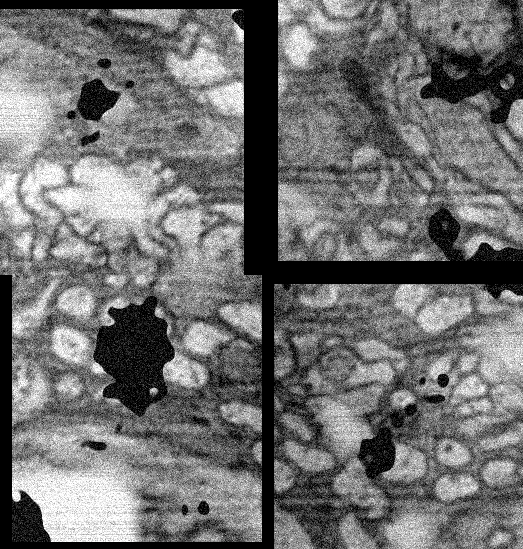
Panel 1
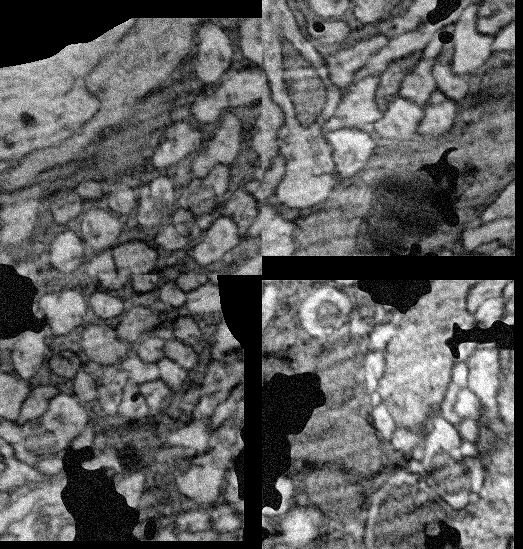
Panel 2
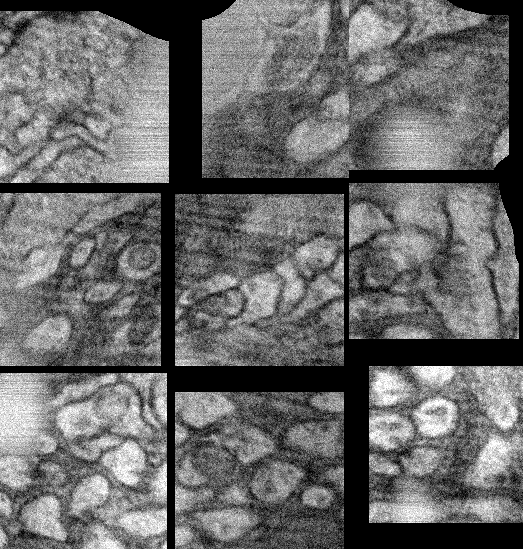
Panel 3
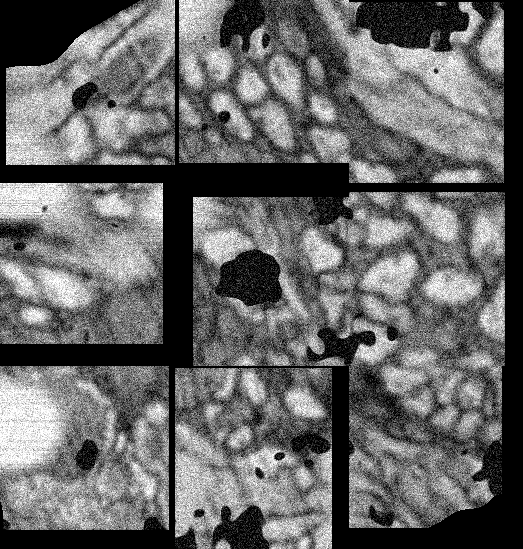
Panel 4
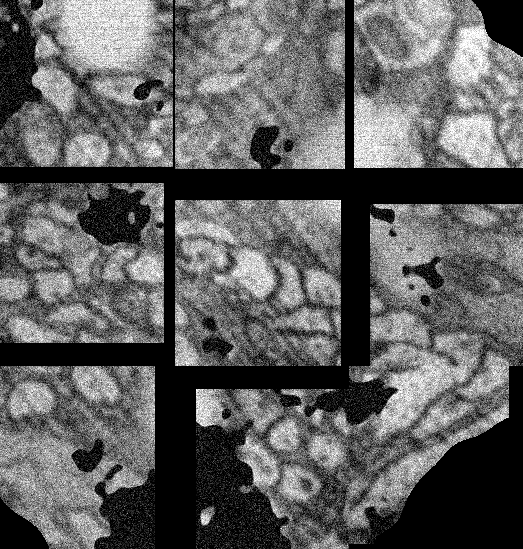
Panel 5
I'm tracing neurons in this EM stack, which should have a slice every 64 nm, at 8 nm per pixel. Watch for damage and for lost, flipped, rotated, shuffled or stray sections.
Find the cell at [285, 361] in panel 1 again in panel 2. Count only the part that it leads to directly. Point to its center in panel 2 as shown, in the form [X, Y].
[239, 206]

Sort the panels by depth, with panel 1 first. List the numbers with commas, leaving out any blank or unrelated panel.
1, 5, 3, 4, 2

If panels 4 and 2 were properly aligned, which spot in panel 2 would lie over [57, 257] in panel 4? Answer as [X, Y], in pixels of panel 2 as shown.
[483, 184]

